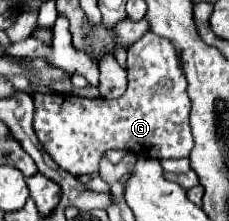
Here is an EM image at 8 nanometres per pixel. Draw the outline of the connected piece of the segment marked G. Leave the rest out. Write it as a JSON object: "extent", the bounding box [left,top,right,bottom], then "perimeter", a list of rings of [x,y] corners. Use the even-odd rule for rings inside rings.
{"extent":[33,33,193,175],"perimeter":[[[145,33],[127,49],[127,91],[119,99],[85,99],[77,95],[45,95],[37,93],[35,99],[35,119],[33,129],[45,151],[55,159],[55,163],[71,175],[87,175],[99,171],[101,155],[109,149],[123,149],[135,155],[145,155],[153,159],[175,159],[189,157],[193,149],[193,137],[189,131],[191,99],[187,95],[187,79],[181,71],[181,63],[173,45],[153,33]]]}

